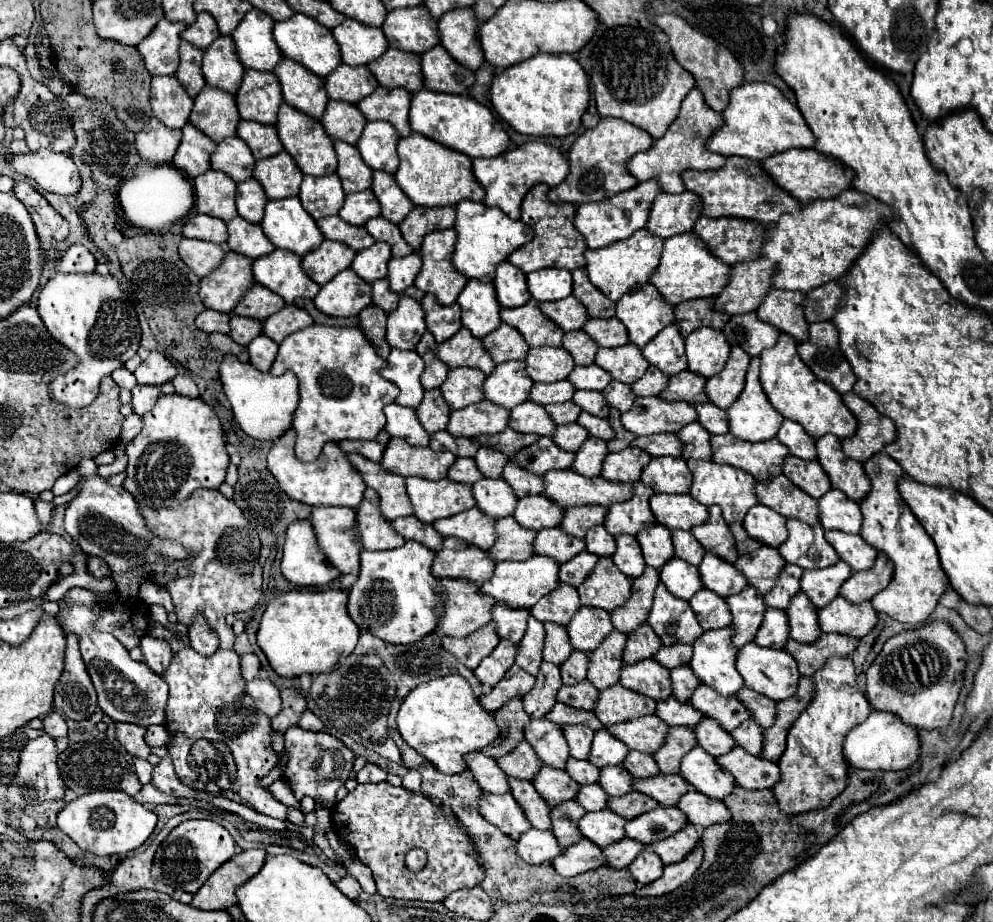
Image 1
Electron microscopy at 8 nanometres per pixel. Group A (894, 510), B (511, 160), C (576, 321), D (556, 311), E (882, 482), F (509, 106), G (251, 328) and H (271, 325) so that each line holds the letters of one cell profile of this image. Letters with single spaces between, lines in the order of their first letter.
A E
B
C D
F
G
H

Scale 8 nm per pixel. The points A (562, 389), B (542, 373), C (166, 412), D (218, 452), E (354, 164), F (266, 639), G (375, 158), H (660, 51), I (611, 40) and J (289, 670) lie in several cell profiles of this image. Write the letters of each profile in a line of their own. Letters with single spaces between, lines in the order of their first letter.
A
B
C D
E
F J
G
H I

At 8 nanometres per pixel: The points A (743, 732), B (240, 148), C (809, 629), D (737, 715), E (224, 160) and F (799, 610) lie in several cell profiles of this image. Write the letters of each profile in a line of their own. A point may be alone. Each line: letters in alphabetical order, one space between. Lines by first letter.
A
B E
C F
D

